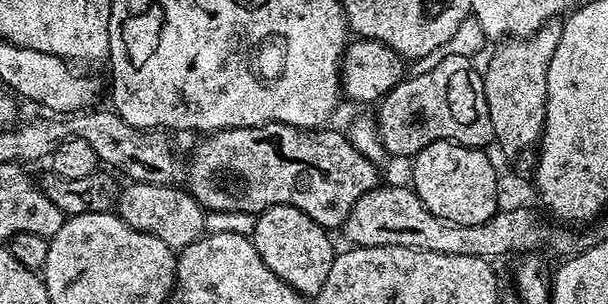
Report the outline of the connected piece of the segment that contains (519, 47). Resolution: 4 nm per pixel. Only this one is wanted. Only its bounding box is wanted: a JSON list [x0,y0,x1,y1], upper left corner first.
[483,18,560,154]

